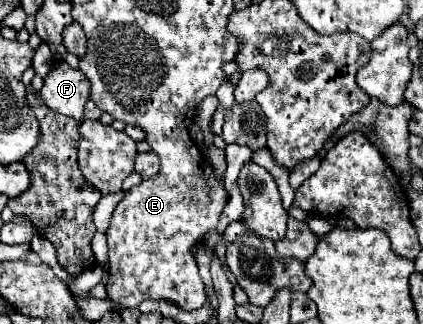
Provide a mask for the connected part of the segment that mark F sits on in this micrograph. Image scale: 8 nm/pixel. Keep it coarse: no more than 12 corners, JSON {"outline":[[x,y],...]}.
{"outline":[[55,62],[39,96],[59,114],[83,120],[89,82]]}

